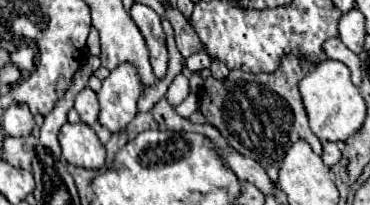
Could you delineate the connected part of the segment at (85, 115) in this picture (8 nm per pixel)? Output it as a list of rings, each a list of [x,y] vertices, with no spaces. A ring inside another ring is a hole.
[[[84,87],[74,101],[74,109],[80,113],[80,119],[88,125],[94,125],[98,121],[98,99],[96,93],[90,87]]]

